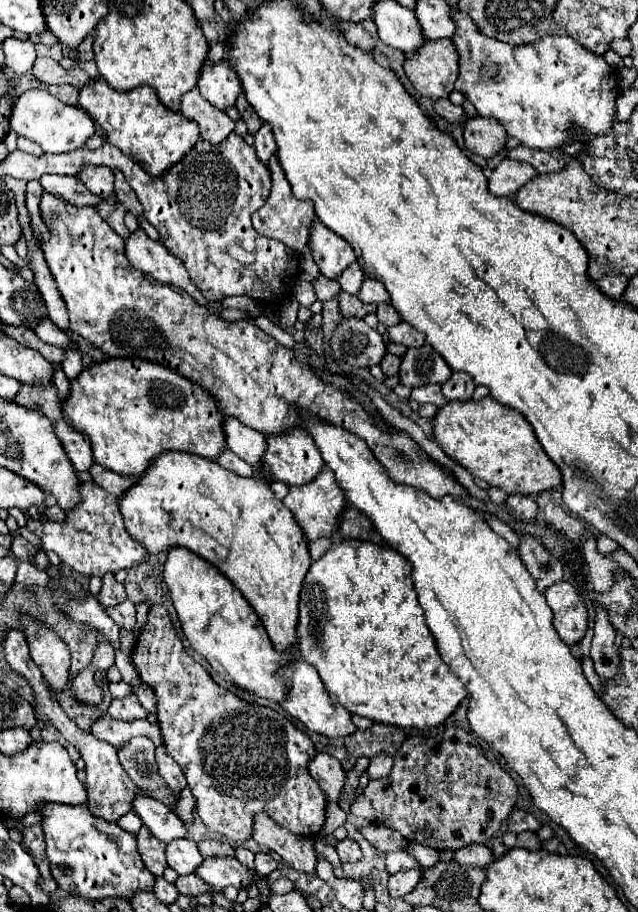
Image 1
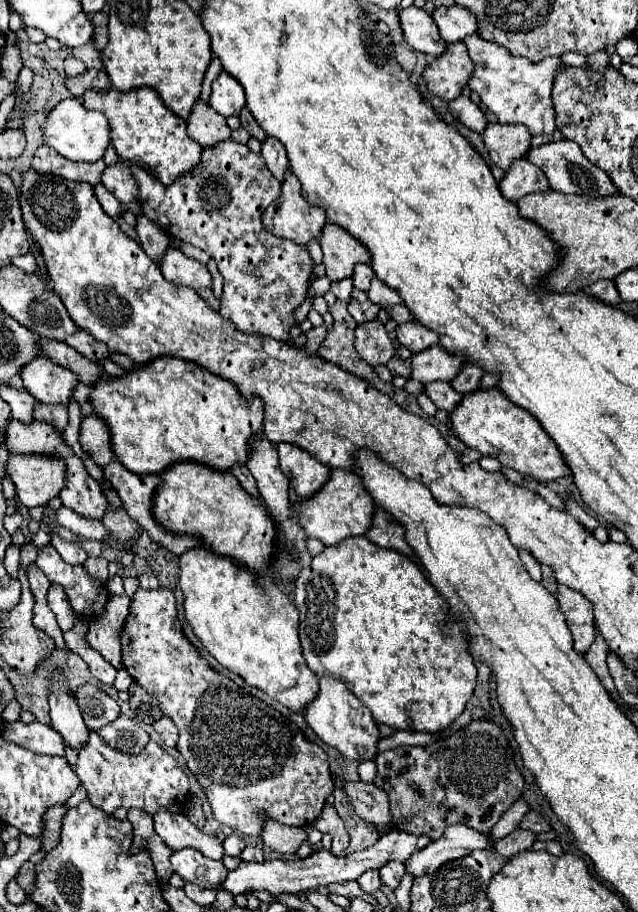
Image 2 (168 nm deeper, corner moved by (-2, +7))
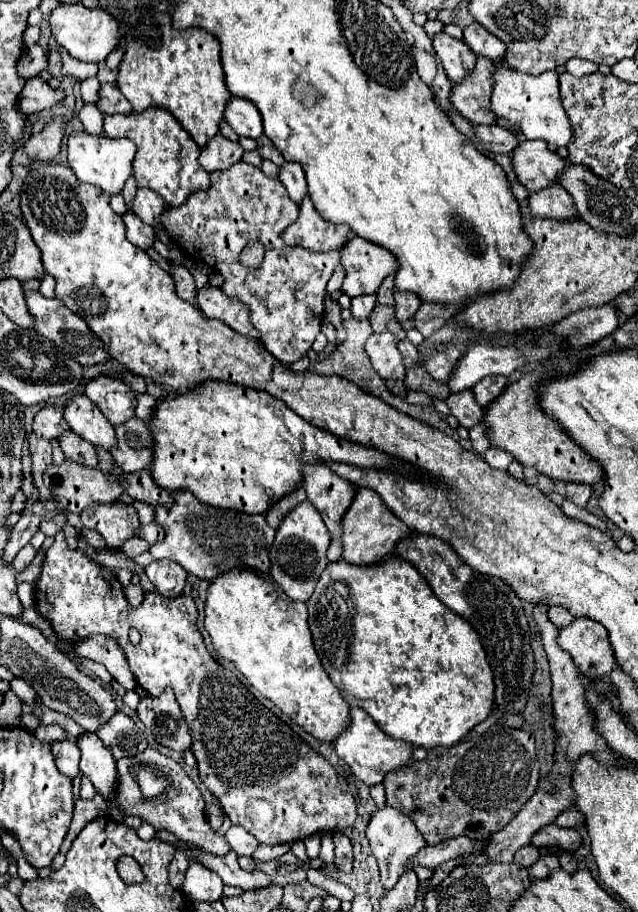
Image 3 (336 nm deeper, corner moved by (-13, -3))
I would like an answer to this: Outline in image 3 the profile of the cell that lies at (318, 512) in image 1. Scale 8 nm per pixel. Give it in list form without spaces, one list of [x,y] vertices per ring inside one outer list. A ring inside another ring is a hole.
[[[357,489],[349,511],[341,519],[341,543],[343,543],[343,559],[355,565],[371,565],[383,561],[393,549],[395,543],[409,535],[409,527],[397,519],[381,501],[381,497],[371,489]]]

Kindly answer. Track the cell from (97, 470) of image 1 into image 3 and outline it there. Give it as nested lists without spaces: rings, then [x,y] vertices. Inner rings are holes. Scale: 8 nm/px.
[[[175,491],[171,509],[155,505],[153,523],[165,533],[163,543],[155,543],[149,553],[153,559],[173,559],[185,567],[185,571],[201,577],[213,579],[223,569],[241,567],[255,569],[259,573],[269,573],[269,549],[275,531],[265,523],[263,515],[247,515],[227,509],[215,509],[193,497],[191,491]]]

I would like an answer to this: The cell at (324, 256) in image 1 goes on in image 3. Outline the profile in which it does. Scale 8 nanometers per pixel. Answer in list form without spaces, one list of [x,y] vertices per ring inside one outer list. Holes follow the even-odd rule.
[[[357,235],[351,237],[341,249],[341,265],[345,269],[341,289],[349,297],[373,295],[381,281],[397,271],[397,261],[387,249]]]

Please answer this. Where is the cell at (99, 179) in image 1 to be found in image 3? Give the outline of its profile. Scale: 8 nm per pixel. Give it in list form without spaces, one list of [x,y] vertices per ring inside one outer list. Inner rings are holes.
[[[139,187],[139,189],[137,189],[137,195],[135,195],[133,203],[131,203],[131,209],[133,209],[133,213],[135,213],[143,223],[153,225],[153,223],[159,219],[161,211],[165,209],[165,201],[163,201],[163,197],[155,195],[151,189]]]

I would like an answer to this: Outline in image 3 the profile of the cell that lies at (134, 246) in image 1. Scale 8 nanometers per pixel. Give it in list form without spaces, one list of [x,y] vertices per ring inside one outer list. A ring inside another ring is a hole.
[[[205,285],[203,289],[197,289],[197,307],[203,317],[219,319],[241,335],[259,337],[259,333],[249,321],[247,307],[235,299],[229,299],[219,287],[213,289],[211,285]]]

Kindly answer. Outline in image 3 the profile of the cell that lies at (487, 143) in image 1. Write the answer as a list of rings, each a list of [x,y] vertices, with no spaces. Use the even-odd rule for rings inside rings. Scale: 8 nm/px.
[[[537,139],[521,143],[519,149],[511,153],[511,165],[517,175],[517,181],[525,185],[529,193],[533,193],[557,181],[557,173],[567,163],[557,153],[549,151],[545,141]]]

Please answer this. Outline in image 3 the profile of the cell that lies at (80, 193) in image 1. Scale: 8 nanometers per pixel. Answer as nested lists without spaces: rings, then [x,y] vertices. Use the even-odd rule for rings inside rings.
[[[127,211],[123,217],[123,223],[125,223],[125,229],[127,229],[127,239],[141,247],[141,249],[147,249],[153,245],[153,227],[143,223],[133,211]]]

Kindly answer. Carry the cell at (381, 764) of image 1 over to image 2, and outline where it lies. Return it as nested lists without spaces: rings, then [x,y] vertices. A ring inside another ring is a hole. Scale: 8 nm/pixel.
[[[362,761],[358,765],[358,773],[360,773],[360,781],[372,783],[376,777],[376,763],[374,761]]]

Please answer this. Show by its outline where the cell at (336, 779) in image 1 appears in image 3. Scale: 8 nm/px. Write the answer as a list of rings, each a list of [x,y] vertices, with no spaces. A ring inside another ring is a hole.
[[[389,805],[377,809],[371,815],[371,821],[367,825],[367,839],[369,839],[373,855],[377,857],[377,863],[381,869],[381,887],[385,891],[389,891],[397,883],[397,879],[405,871],[405,865],[409,863],[409,859],[425,845],[425,839],[417,831],[415,823],[405,813],[399,813],[399,809],[389,807]]]

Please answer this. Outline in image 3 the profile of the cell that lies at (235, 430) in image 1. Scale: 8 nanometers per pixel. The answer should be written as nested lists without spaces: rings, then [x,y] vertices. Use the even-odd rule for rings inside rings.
[[[309,501],[299,503],[283,517],[275,533],[275,541],[271,545],[269,559],[271,559],[271,577],[287,593],[287,597],[303,603],[311,597],[319,575],[327,567],[325,551],[329,547],[329,541],[331,541],[331,535],[327,533],[327,527],[323,525],[319,511]]]

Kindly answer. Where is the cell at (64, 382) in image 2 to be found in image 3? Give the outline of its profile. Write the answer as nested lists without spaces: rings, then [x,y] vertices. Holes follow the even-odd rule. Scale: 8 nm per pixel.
[[[73,395],[65,403],[63,413],[69,427],[79,433],[85,441],[105,449],[111,449],[117,443],[111,423],[103,417],[99,407],[85,395]]]

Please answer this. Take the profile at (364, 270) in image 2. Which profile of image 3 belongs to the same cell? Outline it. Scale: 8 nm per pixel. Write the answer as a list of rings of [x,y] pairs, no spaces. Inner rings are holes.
[[[389,275],[385,281],[383,281],[383,285],[379,287],[379,291],[377,291],[377,301],[381,303],[381,305],[393,305],[393,291],[395,291],[395,275]]]

